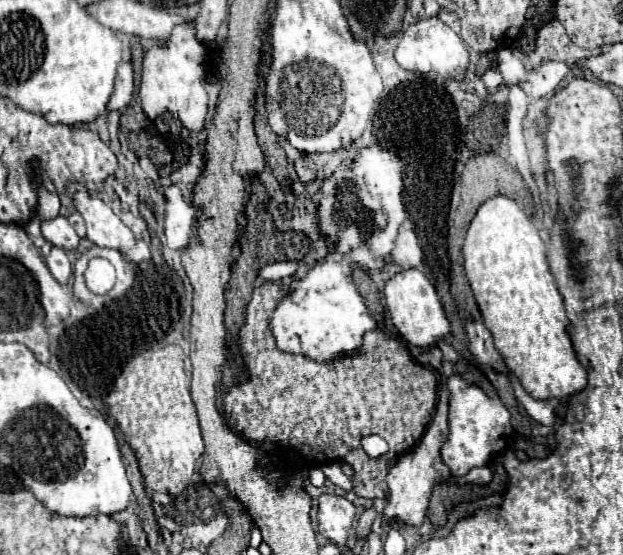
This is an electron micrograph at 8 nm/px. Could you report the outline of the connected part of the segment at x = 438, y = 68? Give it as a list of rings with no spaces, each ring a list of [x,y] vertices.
[[[438,17],[420,19],[420,21],[412,23],[404,31],[404,35],[394,51],[394,59],[398,61],[398,65],[402,69],[408,69],[408,71],[414,71],[420,75],[438,75],[438,77],[456,79],[456,81],[464,79],[466,69],[470,65],[470,53],[466,49],[466,43],[460,39],[458,33],[454,33]]]

